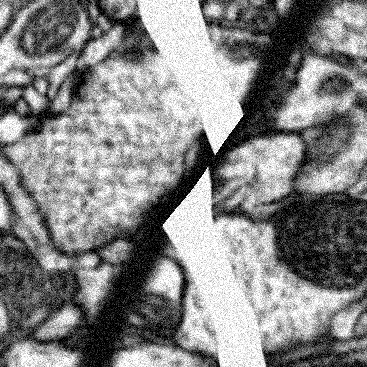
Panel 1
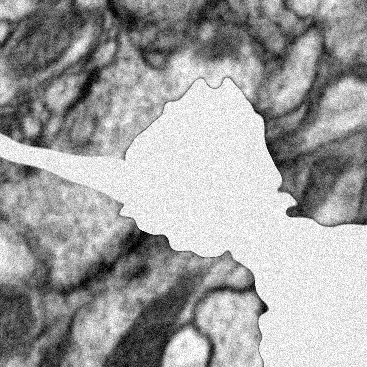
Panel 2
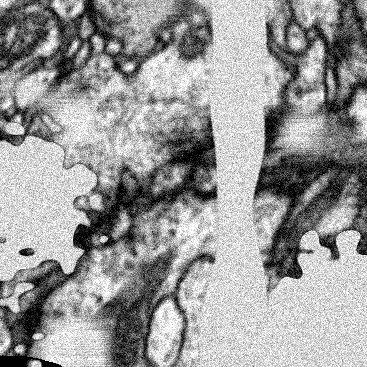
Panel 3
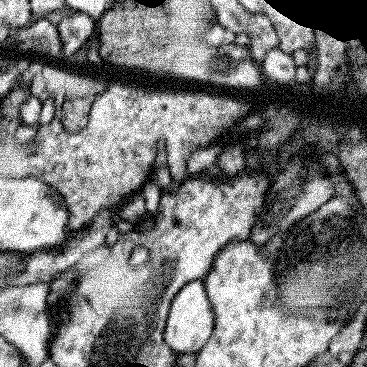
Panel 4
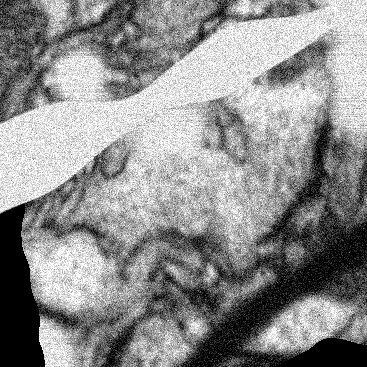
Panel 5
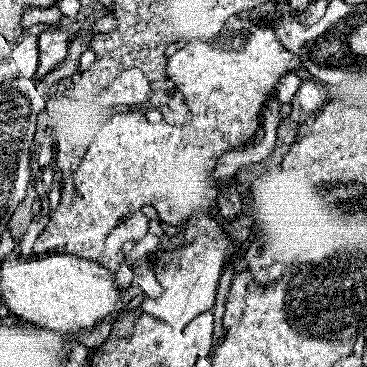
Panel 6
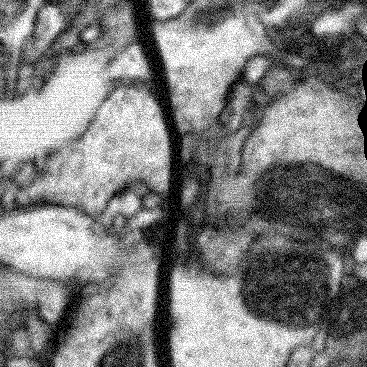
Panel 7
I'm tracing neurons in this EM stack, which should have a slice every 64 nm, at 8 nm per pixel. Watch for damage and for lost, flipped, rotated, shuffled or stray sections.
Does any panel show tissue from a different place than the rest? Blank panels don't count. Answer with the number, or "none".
none

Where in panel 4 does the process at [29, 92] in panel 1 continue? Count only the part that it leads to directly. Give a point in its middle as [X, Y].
[31, 110]

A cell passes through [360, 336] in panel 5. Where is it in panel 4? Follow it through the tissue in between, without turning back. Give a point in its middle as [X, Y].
[350, 338]

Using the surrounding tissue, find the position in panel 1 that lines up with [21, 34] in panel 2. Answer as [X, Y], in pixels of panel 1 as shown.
[25, 18]

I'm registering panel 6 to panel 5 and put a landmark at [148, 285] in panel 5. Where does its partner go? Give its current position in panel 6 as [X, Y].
[124, 293]

